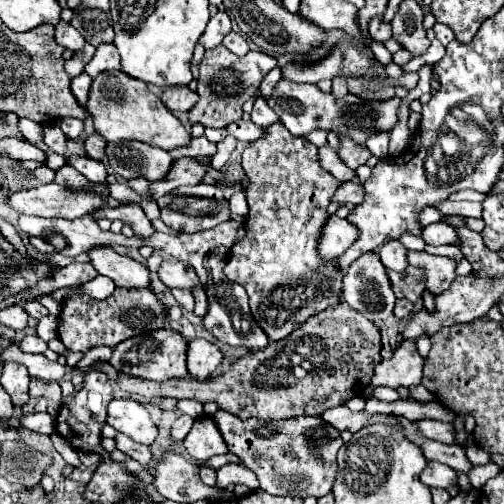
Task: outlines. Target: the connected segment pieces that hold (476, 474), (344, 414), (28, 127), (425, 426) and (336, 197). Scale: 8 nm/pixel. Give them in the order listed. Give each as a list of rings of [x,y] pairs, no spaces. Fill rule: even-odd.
[[[493,462],[491,464],[485,464],[485,466],[473,466],[471,472],[469,472],[469,480],[471,480],[471,484],[473,484],[475,490],[481,490],[485,486],[485,482],[489,478],[493,478],[499,470],[501,468],[497,464],[493,464]]]
[[[337,406],[337,408],[329,408],[321,414],[321,418],[331,424],[333,428],[337,428],[339,432],[343,430],[349,430],[349,432],[357,432],[361,430],[363,426],[369,424],[369,416],[365,416],[363,412],[357,412],[353,414],[347,406]]]
[[[23,118],[23,120],[19,122],[19,128],[21,128],[21,132],[23,132],[23,136],[25,136],[27,142],[31,142],[31,144],[43,142],[43,126],[41,126],[41,124]]]
[[[419,420],[419,430],[425,438],[455,444],[455,426],[451,422],[439,422],[439,420]]]
[[[349,180],[349,182],[343,182],[339,184],[337,192],[333,194],[333,200],[331,202],[351,202],[351,204],[361,204],[363,202],[363,186],[355,180]]]

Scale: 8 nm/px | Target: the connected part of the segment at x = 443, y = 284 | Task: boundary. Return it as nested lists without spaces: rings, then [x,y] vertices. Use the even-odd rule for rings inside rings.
[[[409,252],[407,260],[409,264],[419,266],[427,272],[427,290],[431,290],[433,294],[441,294],[455,280],[457,262],[453,258],[431,256],[427,252]]]

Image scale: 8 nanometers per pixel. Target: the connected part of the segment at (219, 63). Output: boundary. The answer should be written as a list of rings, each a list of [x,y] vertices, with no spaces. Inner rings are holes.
[[[217,46],[213,50],[207,50],[205,58],[199,66],[199,72],[201,72],[201,76],[197,80],[199,102],[189,112],[191,124],[201,122],[203,126],[225,128],[227,124],[239,120],[243,114],[243,104],[255,96],[261,80],[275,66],[277,66],[277,58],[263,54],[259,50],[251,50],[245,56],[235,56],[225,46]]]

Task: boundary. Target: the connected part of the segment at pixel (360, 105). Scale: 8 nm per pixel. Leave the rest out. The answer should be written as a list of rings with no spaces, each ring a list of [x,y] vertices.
[[[281,80],[273,88],[273,96],[269,106],[279,114],[279,120],[287,126],[293,136],[305,136],[313,130],[335,132],[337,136],[347,134],[353,142],[365,140],[377,132],[391,132],[397,120],[397,112],[401,106],[401,98],[393,96],[389,100],[365,100],[357,94],[345,94],[343,98],[335,98],[331,92],[321,92],[315,84],[297,84]]]

